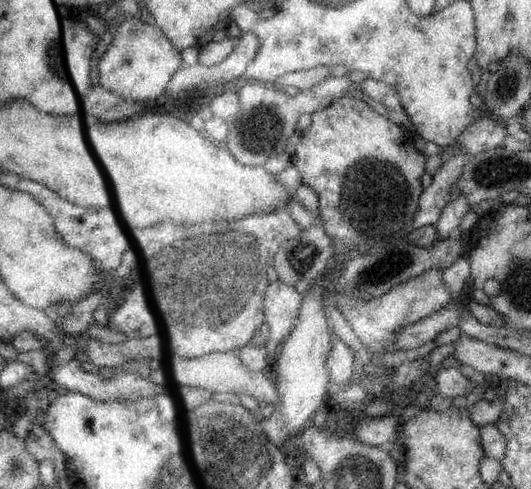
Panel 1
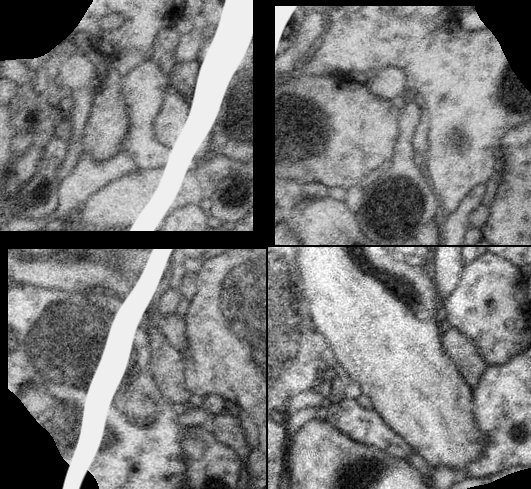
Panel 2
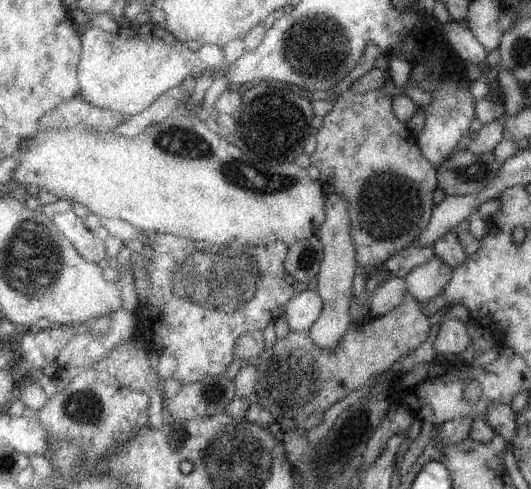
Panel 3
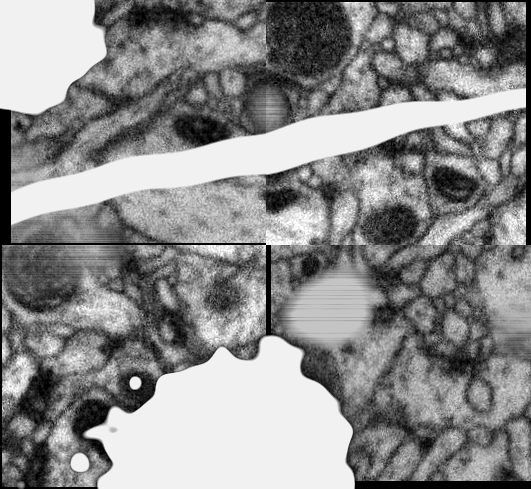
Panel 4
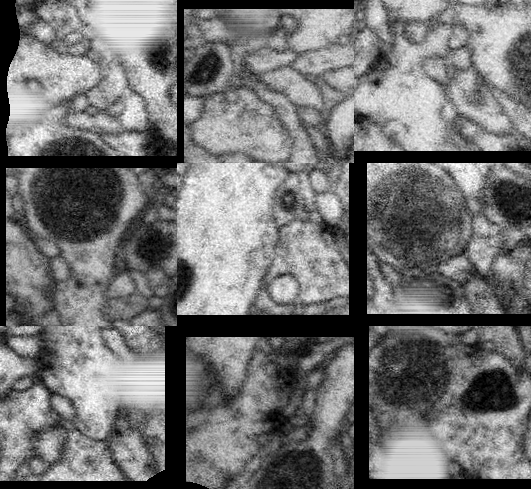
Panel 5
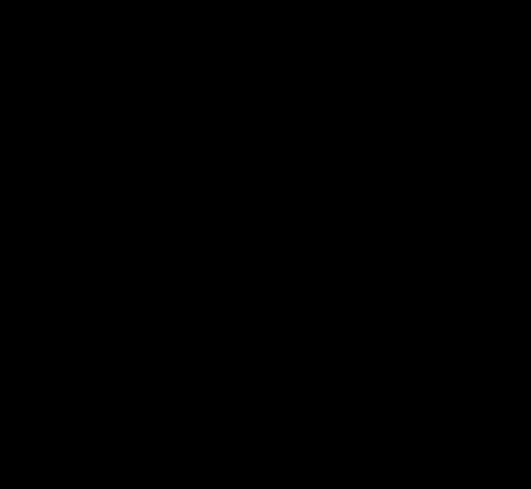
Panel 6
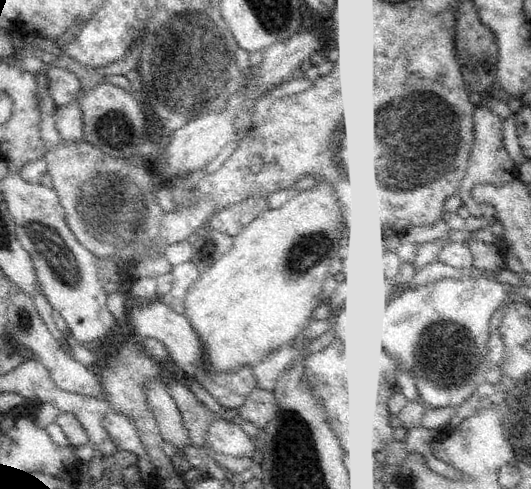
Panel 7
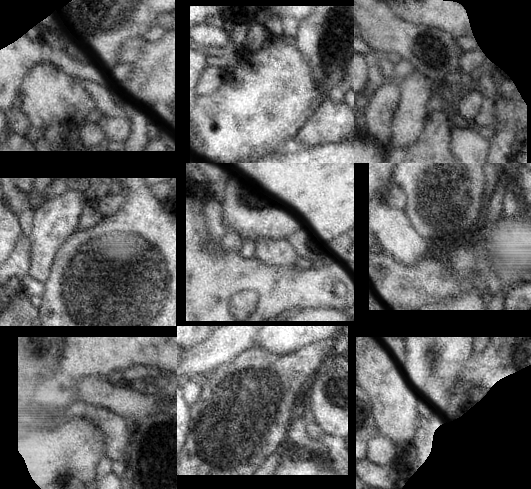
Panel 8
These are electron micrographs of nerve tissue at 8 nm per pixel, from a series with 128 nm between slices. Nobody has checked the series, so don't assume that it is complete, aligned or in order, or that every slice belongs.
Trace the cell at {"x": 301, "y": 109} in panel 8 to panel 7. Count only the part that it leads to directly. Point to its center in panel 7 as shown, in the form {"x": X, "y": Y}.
{"x": 336, "y": 375}

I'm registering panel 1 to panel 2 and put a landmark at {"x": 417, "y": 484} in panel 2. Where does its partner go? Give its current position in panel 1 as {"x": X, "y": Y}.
{"x": 12, "y": 197}

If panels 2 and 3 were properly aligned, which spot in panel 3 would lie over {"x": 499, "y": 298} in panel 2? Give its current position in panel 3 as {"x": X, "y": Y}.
{"x": 144, "y": 55}

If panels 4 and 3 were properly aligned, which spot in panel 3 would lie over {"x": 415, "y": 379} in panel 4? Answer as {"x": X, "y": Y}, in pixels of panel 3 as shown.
{"x": 407, "y": 372}

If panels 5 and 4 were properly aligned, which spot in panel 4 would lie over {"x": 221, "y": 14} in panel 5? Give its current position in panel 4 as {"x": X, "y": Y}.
{"x": 501, "y": 200}

